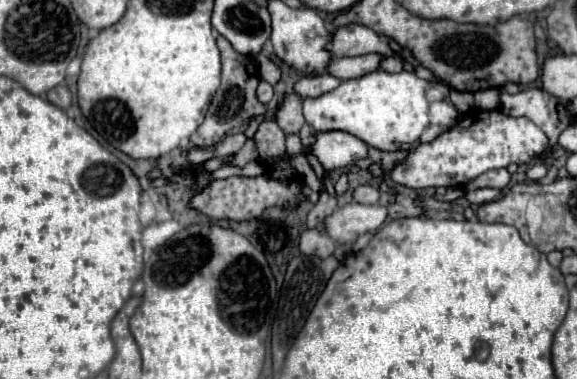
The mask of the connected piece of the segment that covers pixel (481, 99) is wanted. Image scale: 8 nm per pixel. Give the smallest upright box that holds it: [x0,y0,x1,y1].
[474,89,500,109]

